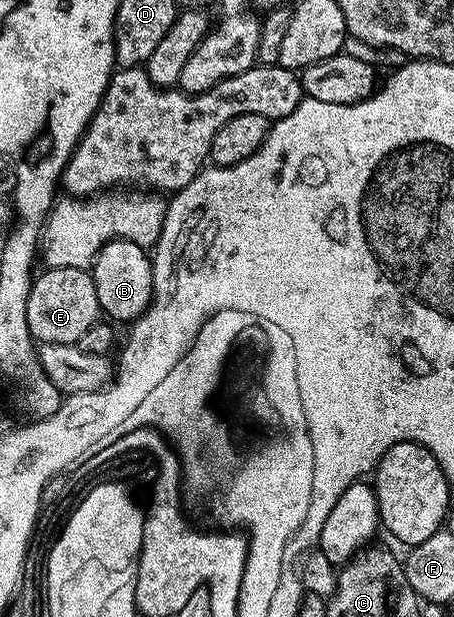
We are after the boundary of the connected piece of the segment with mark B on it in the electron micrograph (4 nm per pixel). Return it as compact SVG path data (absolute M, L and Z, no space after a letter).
M121 238L106 242L92 262L91 273L102 315L114 323L136 322L153 302L153 264L146 247Z

